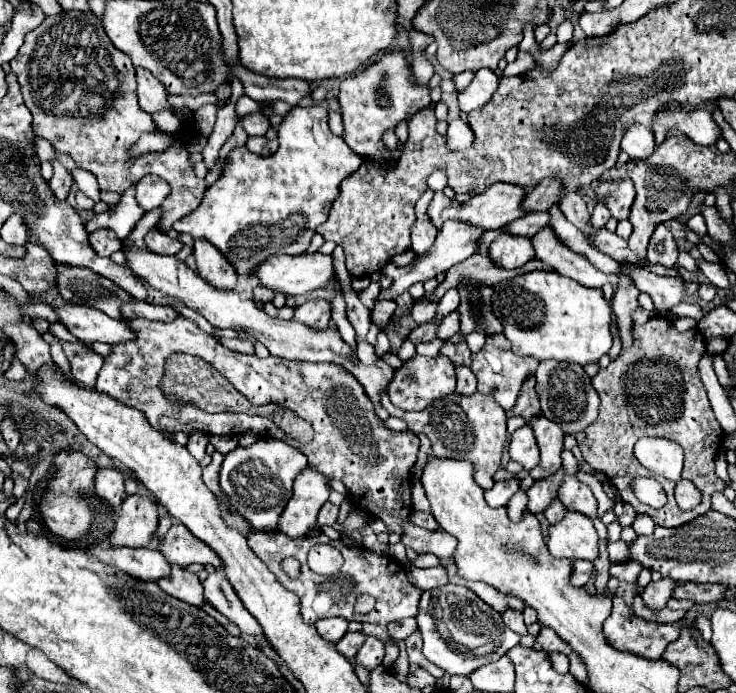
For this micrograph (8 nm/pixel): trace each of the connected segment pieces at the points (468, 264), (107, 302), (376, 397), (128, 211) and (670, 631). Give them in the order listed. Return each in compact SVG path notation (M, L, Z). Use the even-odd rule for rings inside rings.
M475 253L471 255L467 261L451 267L447 271L447 279L443 283L437 285L435 293L431 293L431 301L439 301L443 297L445 291L449 291L451 287L457 287L457 283L467 277L469 281L479 281L479 283L485 283L485 285L497 285L505 279L511 279L515 275L525 275L529 271L535 271L539 269L539 259L531 259L527 265L519 267L519 269L513 269L513 271L507 271L507 269L501 269L497 265L491 263L489 255L487 253Z
M55 263L55 269L57 269L55 289L67 303L87 305L107 313L113 319L119 319L121 317L119 305L123 301L131 301L127 293L123 293L123 289L111 285L111 281L99 277L91 269L63 263Z
M121 243L121 249L127 259L127 267L143 279L147 285L153 289L161 291L163 295L175 297L189 309L201 313L215 329L235 329L235 331L245 331L251 335L255 341L263 343L273 357L283 357L283 359L295 359L295 361L311 361L311 363L335 363L337 367L345 369L351 373L365 389L365 395L371 399L375 413L381 421L385 421L385 409L381 405L381 393L387 391L387 385L393 379L395 369L389 367L383 359L379 359L375 365L363 365L357 357L353 347L349 347L339 331L333 329L313 329L309 325L303 325L299 321L283 321L279 317L267 315L263 309L255 305L253 299L241 299L235 289L217 289L205 279L201 279L189 265L179 261L175 255L157 255L149 251L147 247L135 247L133 243L125 245ZM363 369L363 371L357 371Z
M131 185L121 193L121 201L117 203L117 207L113 211L93 215L93 219L85 223L85 231L93 233L97 229L111 229L123 241L129 237L129 233L143 215L145 211L139 207L135 199L135 185Z
M613 597L613 613L607 617L605 625L603 625L603 633L607 637L607 641L621 651L629 651L635 655L641 655L645 659L661 659L665 647L673 641L679 639L679 633L683 627L693 627L691 619L681 619L675 623L655 623L655 621L645 621L641 617L635 617L629 607L625 605L623 599Z

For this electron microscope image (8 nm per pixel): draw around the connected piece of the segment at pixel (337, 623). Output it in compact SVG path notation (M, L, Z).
M333 617L333 619L321 619L315 623L319 635L331 643L337 643L345 633L347 633L347 621L343 617Z

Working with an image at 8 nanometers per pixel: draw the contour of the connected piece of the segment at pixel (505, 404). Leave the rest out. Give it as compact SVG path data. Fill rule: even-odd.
M493 335L493 337L487 337L487 343L485 347L471 355L471 369L473 373L477 375L477 391L479 393L489 393L495 397L495 401L505 409L505 411L511 411L513 405L515 405L515 399L517 399L517 393L525 381L525 377L529 373L535 373L539 361L535 361L533 357L517 357L513 351L511 351L511 343L503 337L503 335Z

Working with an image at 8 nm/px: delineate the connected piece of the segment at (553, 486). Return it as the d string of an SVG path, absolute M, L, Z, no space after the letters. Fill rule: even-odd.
M561 467L555 475L545 477L545 479L539 479L539 481L535 481L535 483L527 489L527 509L529 509L531 513L541 513L541 511L545 511L545 507L557 497L557 489L559 489L559 485L561 485L561 481L563 481L563 475L565 475L565 471L563 471L563 467Z

